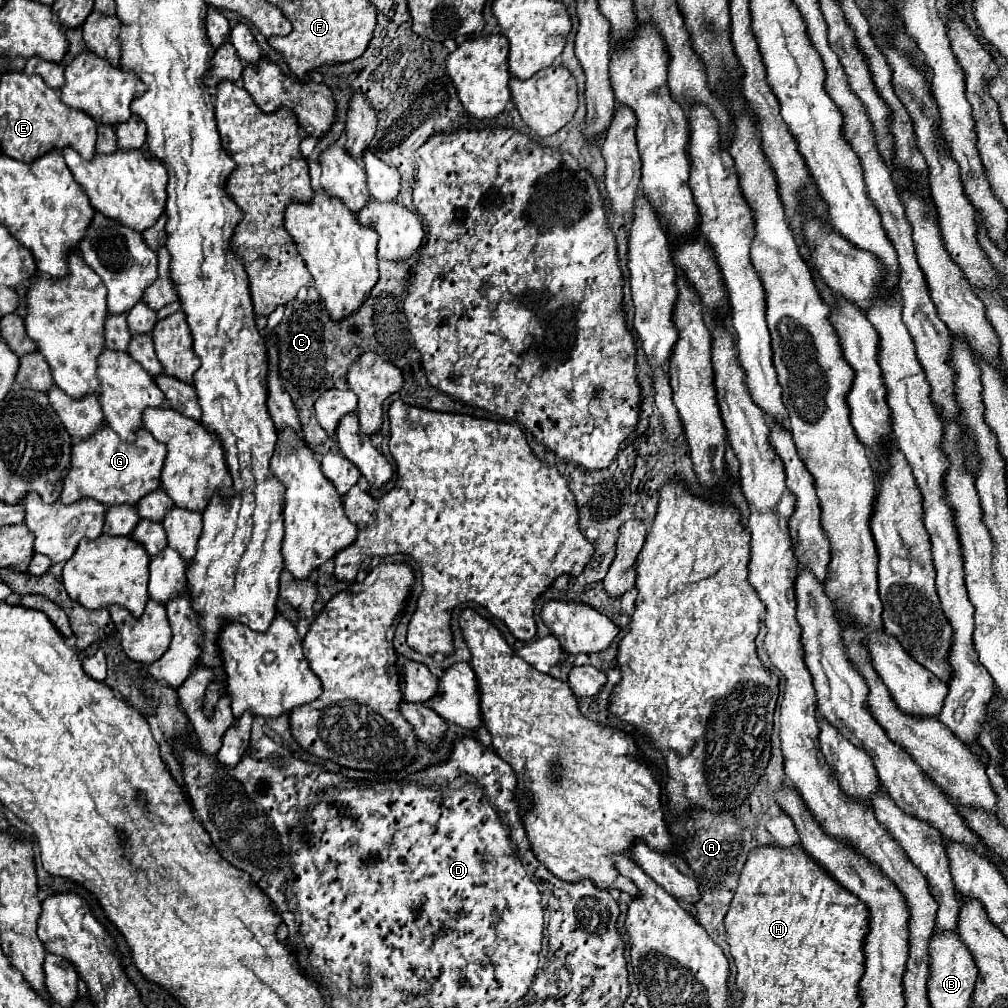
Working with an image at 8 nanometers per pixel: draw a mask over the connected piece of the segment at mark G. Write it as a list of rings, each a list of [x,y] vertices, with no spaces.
[[[104,425],[98,429],[98,433],[94,433],[94,437],[86,437],[86,441],[74,443],[60,501],[72,503],[82,497],[92,497],[104,505],[136,505],[140,497],[160,487],[160,471],[166,457],[166,445],[156,441],[146,429],[138,429],[134,435],[134,441],[122,441],[108,425]]]

